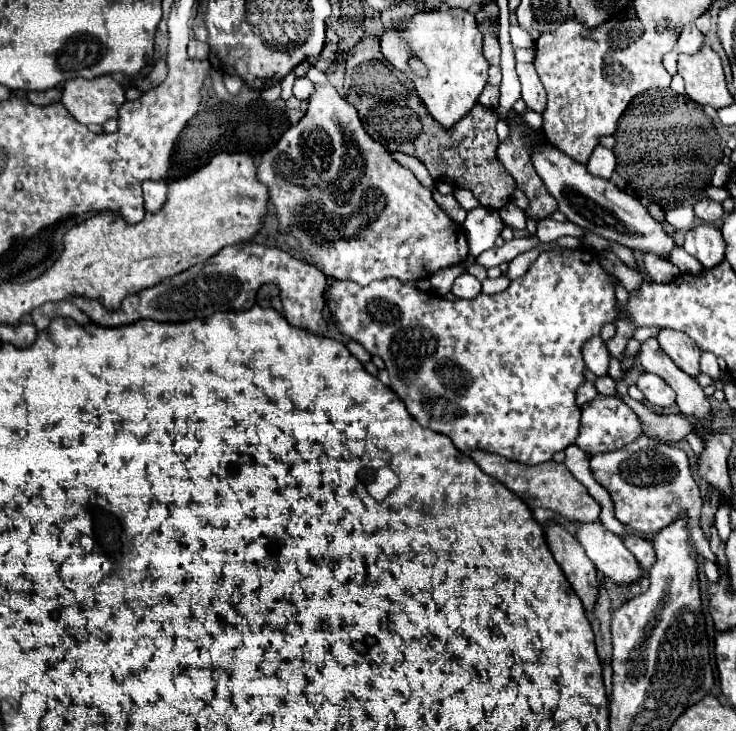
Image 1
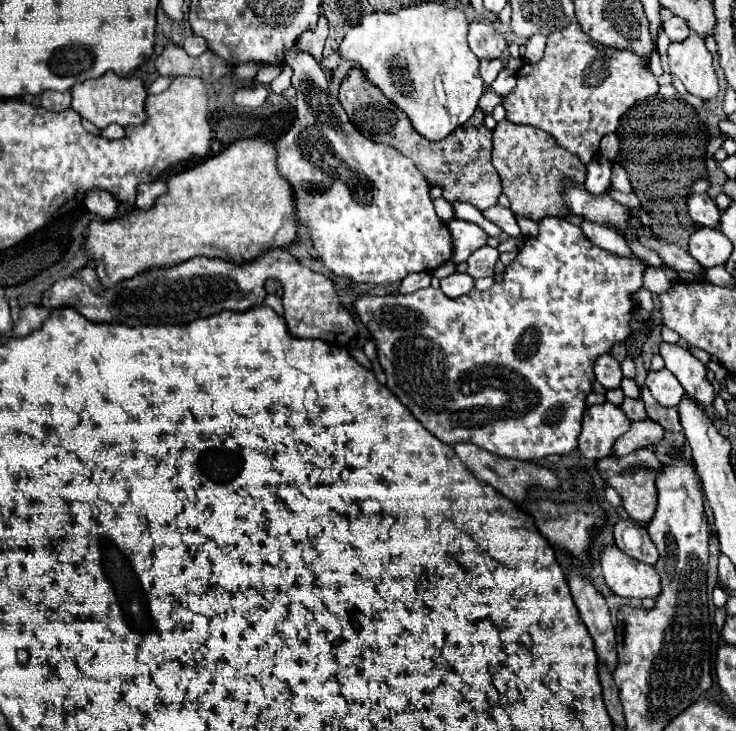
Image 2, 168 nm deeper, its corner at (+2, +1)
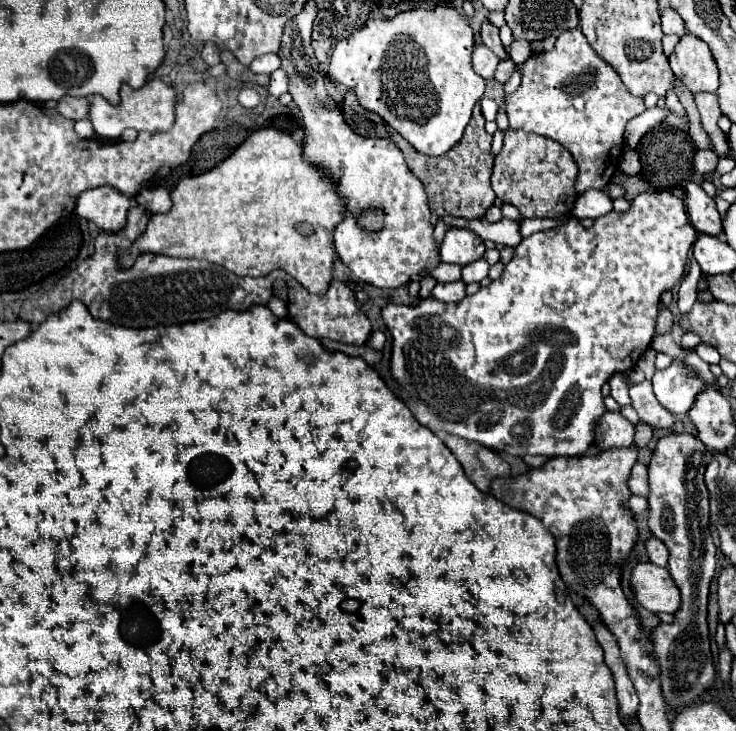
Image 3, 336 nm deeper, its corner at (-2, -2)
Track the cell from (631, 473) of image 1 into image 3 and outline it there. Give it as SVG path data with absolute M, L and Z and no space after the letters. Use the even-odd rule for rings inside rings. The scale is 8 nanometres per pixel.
M636 463L632 467L630 479L628 479L628 487L632 491L632 495L640 495L640 497L648 497L650 489L648 489L648 467L642 463Z

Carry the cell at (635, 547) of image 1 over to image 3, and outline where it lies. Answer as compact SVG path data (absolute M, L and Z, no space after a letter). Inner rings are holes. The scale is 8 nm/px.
M650 537L646 541L646 553L648 553L650 563L654 563L658 567L666 567L666 563L668 563L668 549L666 549L666 545L660 539Z

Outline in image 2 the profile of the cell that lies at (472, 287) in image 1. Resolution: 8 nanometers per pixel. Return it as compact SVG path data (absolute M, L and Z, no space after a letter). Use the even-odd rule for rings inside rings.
M450 274L444 280L440 280L440 290L448 296L448 298L458 298L462 294L468 294L474 288L474 278L470 278L468 274Z

